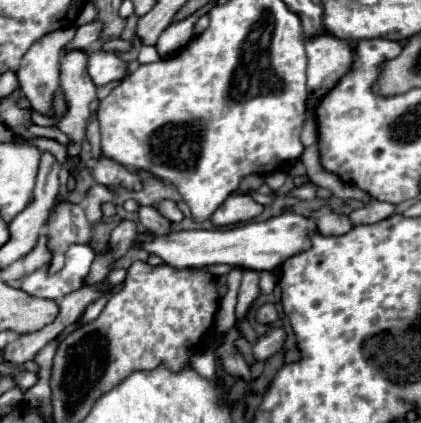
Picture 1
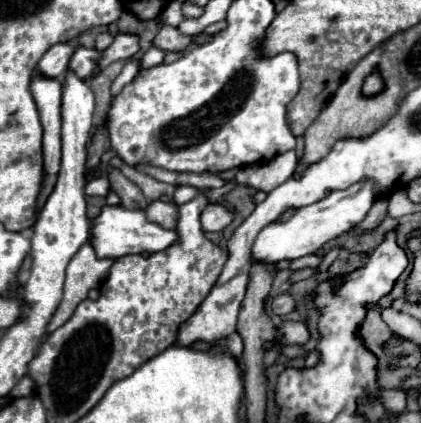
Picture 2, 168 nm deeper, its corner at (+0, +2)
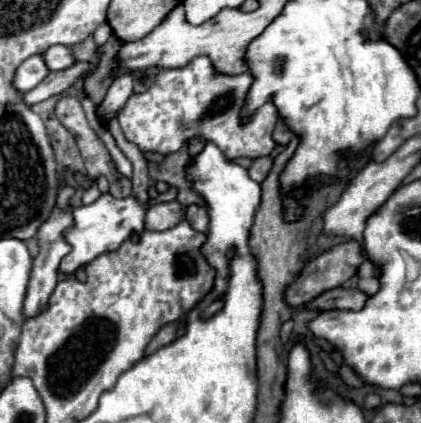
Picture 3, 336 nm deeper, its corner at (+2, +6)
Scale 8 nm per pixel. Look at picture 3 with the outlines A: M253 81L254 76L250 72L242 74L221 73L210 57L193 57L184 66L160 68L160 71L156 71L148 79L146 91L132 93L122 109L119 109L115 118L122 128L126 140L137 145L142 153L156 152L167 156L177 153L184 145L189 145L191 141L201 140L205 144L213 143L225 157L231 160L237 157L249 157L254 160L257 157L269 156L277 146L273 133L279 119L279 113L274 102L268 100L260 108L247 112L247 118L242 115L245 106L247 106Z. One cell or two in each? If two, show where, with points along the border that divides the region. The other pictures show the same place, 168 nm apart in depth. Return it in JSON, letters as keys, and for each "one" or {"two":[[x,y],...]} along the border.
{"A":"one"}

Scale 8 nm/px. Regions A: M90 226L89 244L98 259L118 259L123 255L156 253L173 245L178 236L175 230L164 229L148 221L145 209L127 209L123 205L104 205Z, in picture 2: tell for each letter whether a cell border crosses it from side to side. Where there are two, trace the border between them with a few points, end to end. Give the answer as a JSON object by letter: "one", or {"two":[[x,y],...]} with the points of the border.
{"A":"one"}

